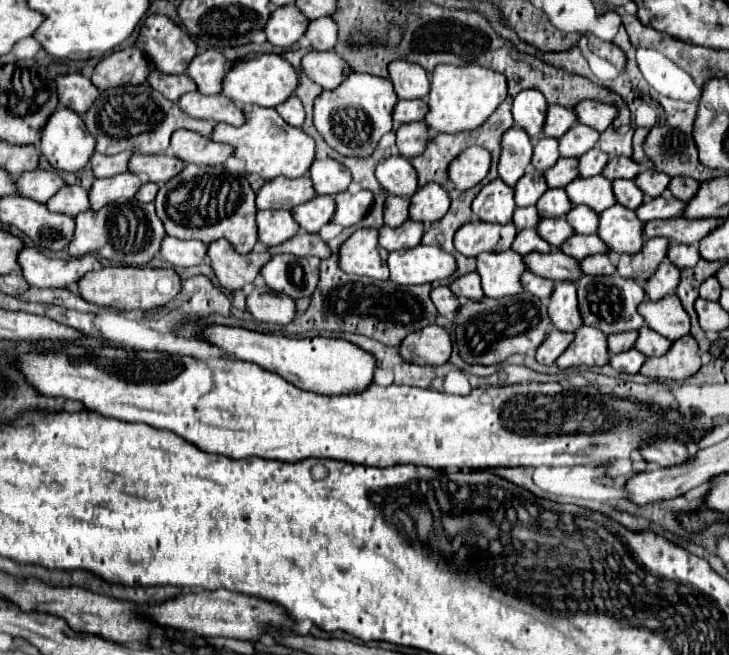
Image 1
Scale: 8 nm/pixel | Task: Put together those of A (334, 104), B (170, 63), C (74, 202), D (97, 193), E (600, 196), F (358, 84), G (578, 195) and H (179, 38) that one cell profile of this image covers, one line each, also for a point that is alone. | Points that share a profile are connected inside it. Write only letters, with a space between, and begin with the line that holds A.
A F
B H
C
D
E G

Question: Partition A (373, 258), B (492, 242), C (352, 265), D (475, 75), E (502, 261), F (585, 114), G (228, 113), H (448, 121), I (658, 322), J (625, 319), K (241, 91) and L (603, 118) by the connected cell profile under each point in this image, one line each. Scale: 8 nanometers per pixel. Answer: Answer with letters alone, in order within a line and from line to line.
A C
B
D H
E
F L
G
I
J
K

